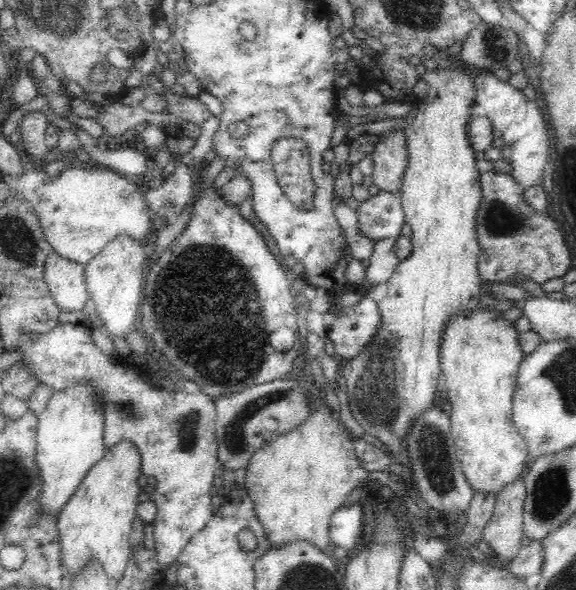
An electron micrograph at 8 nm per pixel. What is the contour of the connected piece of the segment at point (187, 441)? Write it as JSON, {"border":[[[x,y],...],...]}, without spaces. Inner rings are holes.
{"border":[[[61,322],[51,331],[19,331],[17,350],[20,350],[21,363],[37,378],[37,383],[51,388],[55,393],[69,386],[83,383],[91,388],[93,396],[101,400],[103,408],[103,447],[108,452],[114,445],[129,441],[139,450],[141,456],[140,473],[157,480],[155,493],[149,499],[155,502],[157,513],[150,522],[153,525],[155,550],[158,563],[168,571],[178,562],[189,540],[201,531],[212,516],[211,491],[217,461],[218,441],[216,431],[216,407],[213,398],[203,392],[188,393],[178,388],[174,392],[153,387],[143,375],[133,367],[117,367],[115,359],[103,353],[92,338],[93,328],[85,323]]]}

